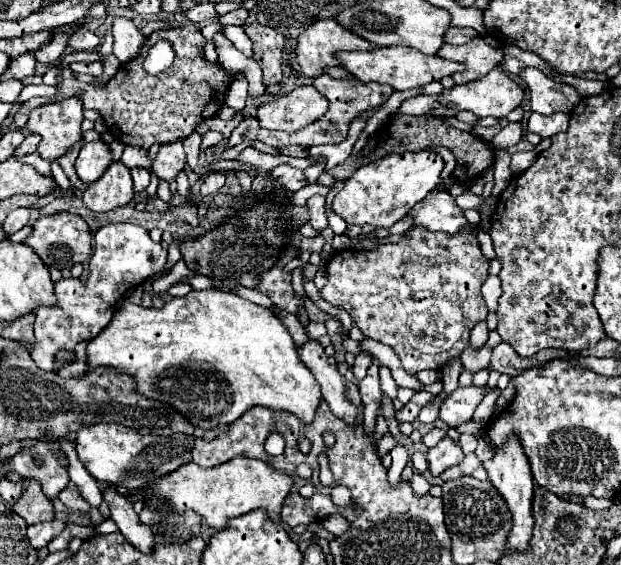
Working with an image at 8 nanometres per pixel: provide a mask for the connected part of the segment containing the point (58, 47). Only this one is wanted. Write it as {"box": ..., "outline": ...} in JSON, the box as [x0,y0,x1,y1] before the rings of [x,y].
{"box":[29,34,69,64],"outline":[[[57,34],[57,38],[53,42],[49,42],[47,46],[41,46],[37,50],[29,50],[29,54],[33,54],[33,58],[39,64],[57,64],[57,60],[61,58],[61,54],[65,52],[69,36],[67,34]]]}

